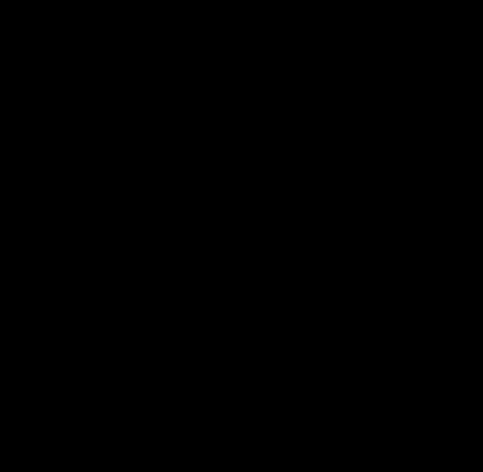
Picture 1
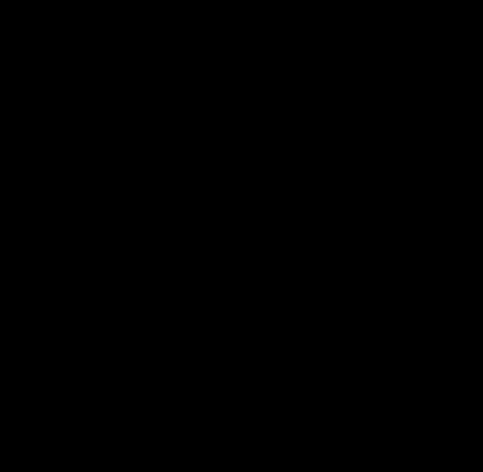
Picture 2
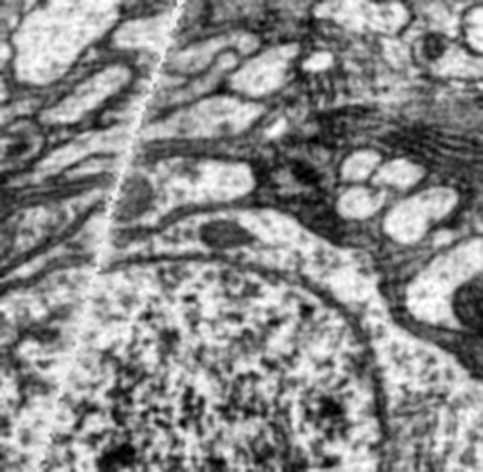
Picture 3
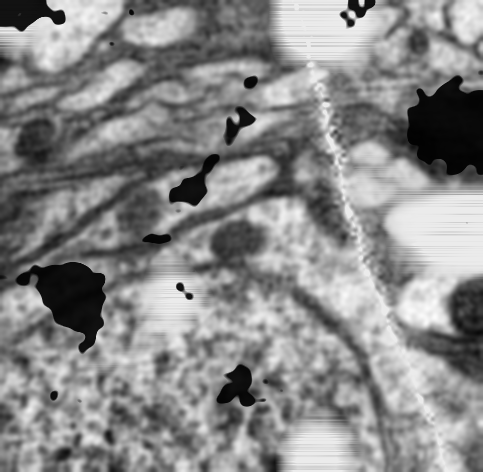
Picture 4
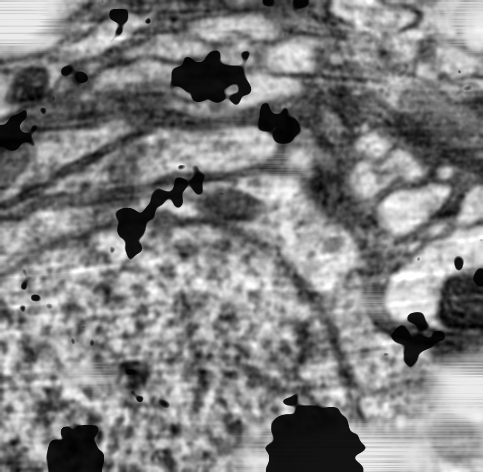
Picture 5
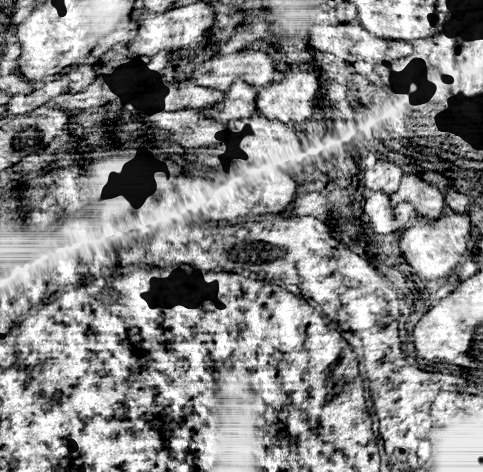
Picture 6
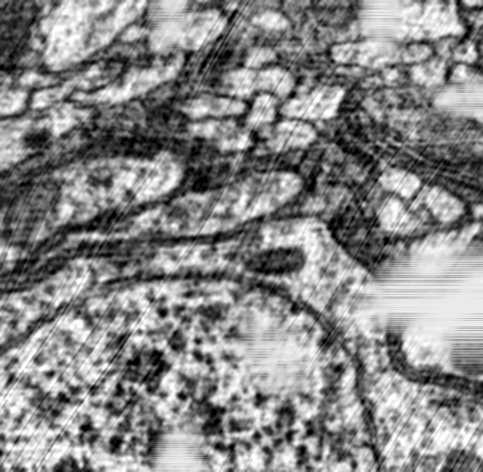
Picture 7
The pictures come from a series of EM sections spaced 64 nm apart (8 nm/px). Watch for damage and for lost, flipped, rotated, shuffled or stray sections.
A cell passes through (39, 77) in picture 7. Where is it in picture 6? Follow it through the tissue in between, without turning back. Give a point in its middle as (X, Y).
(14, 85)

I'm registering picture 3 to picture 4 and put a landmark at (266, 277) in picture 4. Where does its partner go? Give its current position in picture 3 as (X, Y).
(271, 267)

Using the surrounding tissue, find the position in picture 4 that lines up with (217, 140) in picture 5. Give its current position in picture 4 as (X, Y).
(226, 174)

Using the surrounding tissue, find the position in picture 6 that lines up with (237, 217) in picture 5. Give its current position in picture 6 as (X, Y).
(253, 263)

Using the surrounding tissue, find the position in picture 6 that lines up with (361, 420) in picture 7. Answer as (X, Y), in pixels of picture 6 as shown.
(365, 413)

